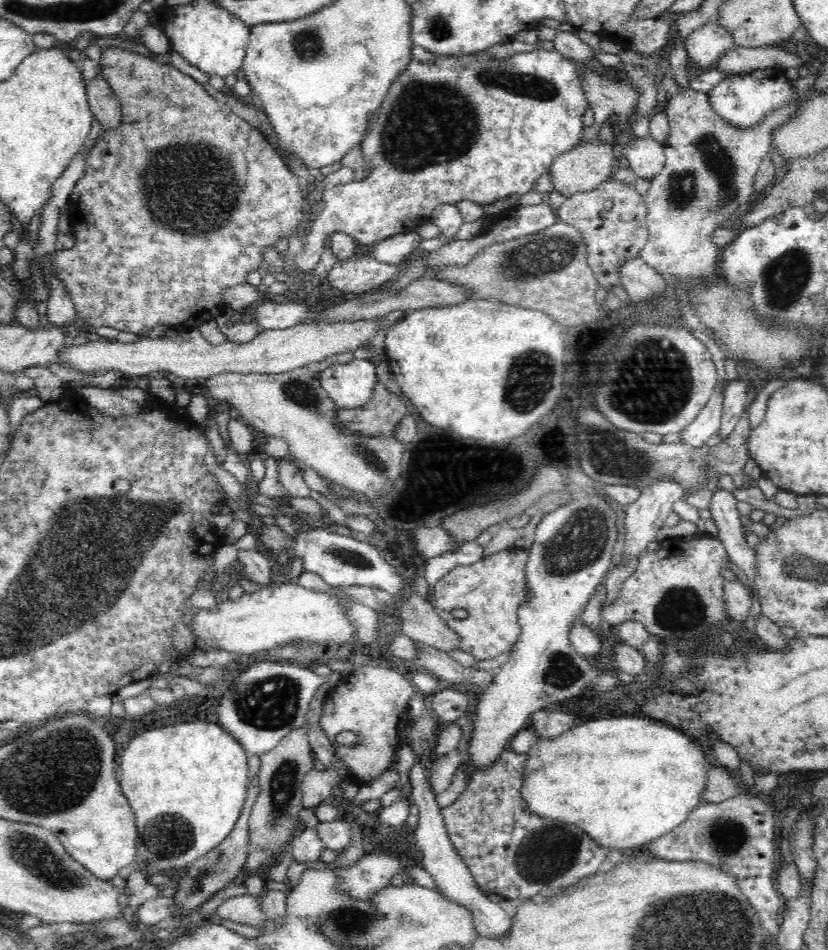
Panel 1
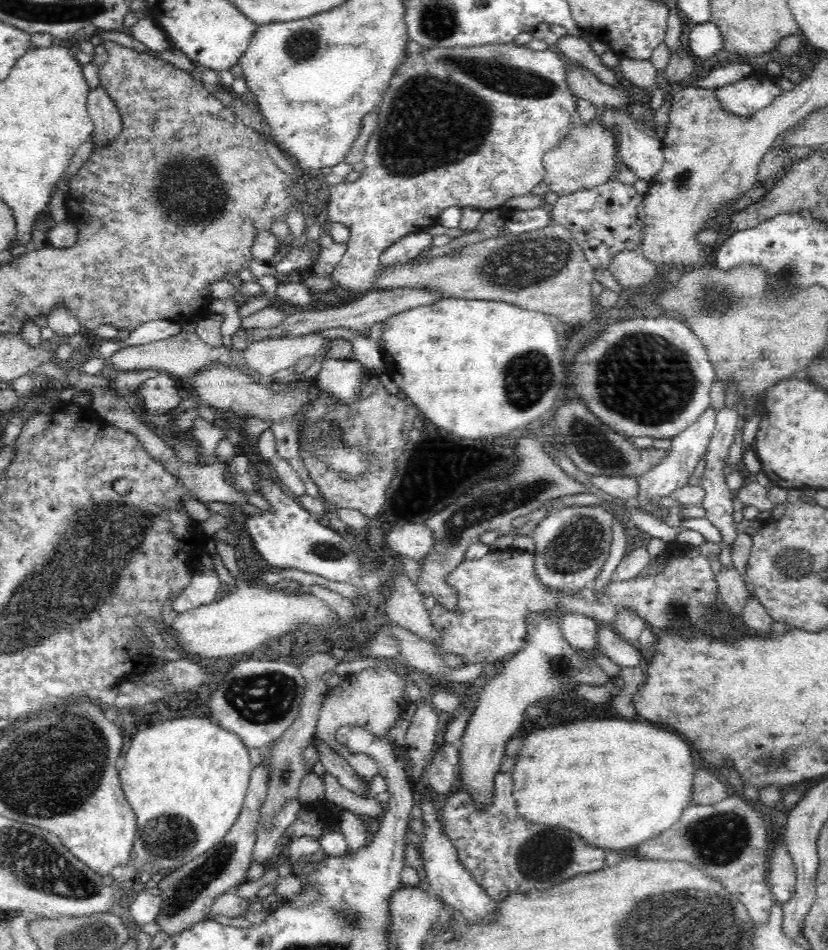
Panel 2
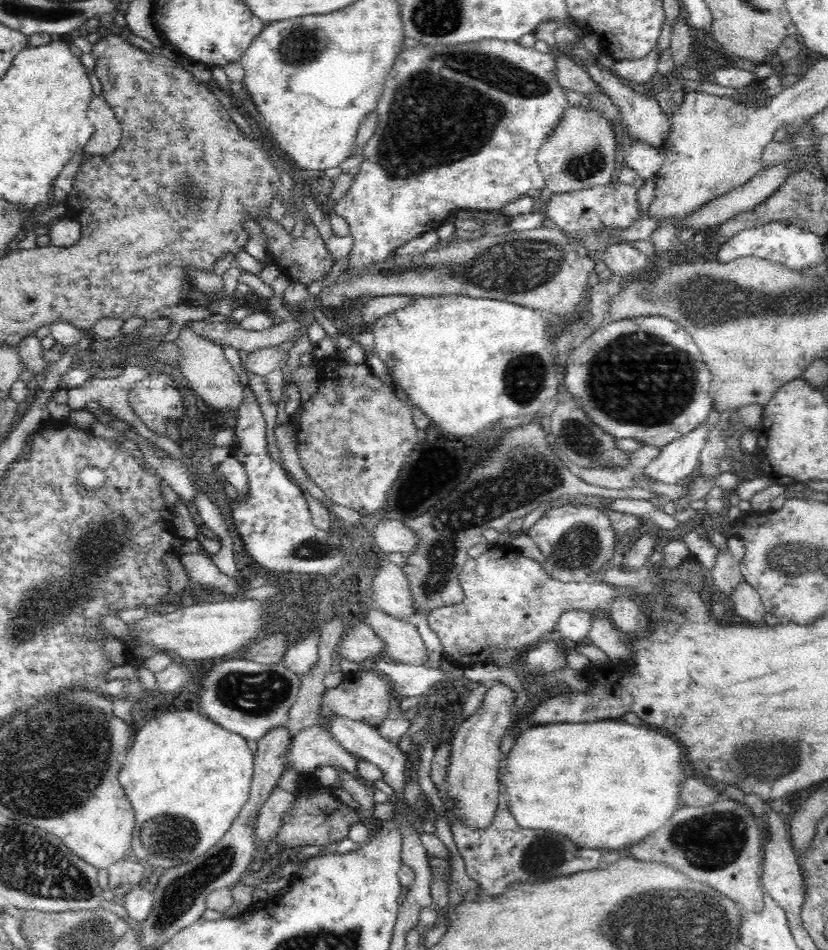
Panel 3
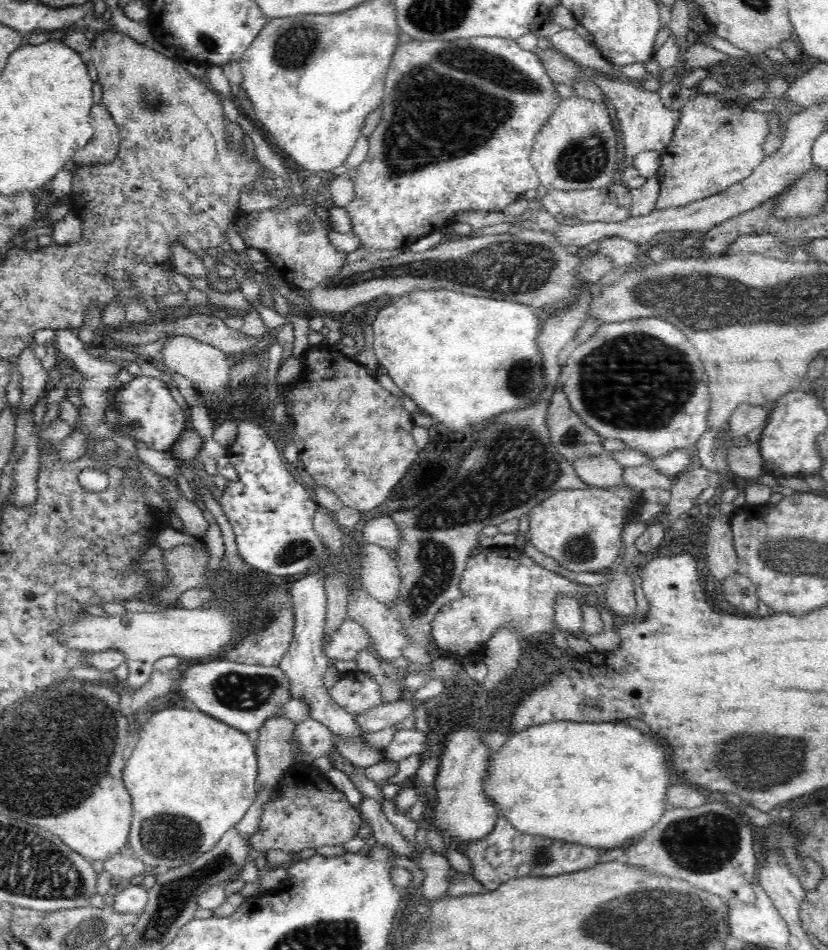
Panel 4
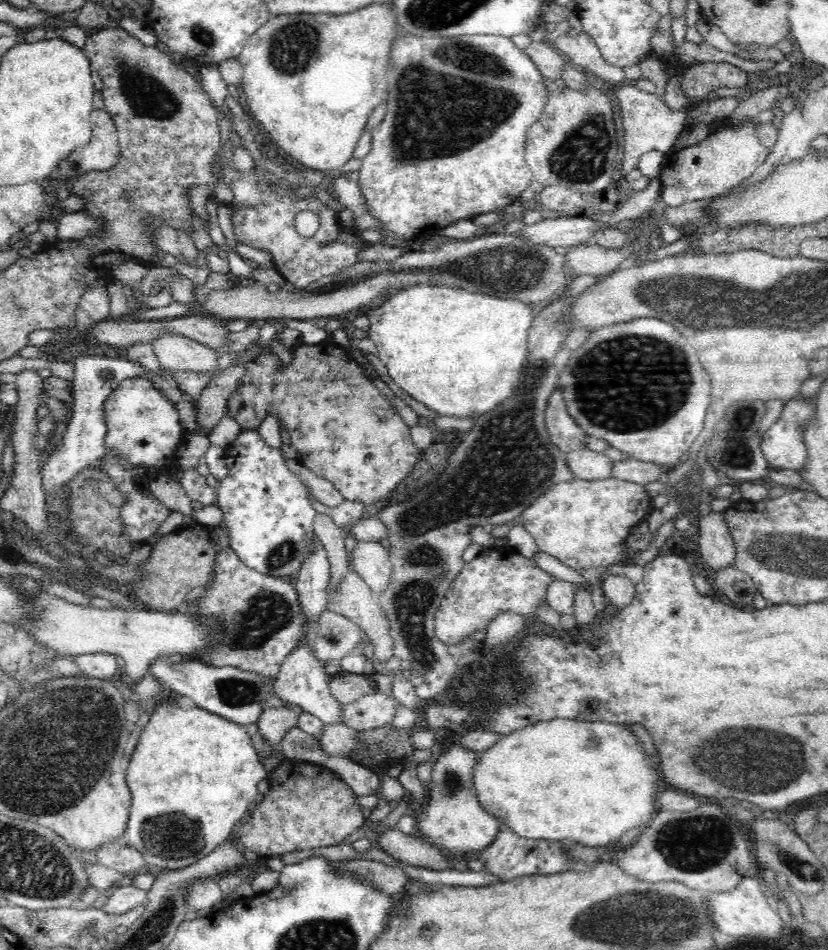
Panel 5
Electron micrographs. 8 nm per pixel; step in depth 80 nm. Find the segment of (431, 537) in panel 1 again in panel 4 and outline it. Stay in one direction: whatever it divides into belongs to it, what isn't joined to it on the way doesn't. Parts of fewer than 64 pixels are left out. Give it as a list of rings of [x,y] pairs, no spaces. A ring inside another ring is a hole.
[[[382,515],[366,522],[361,530],[361,537],[366,543],[377,544],[384,550],[395,550],[402,544],[402,535],[392,517]]]

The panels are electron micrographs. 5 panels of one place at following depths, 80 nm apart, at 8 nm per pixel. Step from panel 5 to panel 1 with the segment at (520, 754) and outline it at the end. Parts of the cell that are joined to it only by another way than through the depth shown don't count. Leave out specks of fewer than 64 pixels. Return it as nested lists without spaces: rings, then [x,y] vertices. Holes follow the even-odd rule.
[[[622,716],[619,718],[592,719],[589,722],[581,722],[573,730],[564,732],[556,738],[537,738],[532,748],[528,752],[529,760],[524,767],[524,786],[522,786],[522,797],[526,799],[528,809],[544,818],[551,820],[564,820],[564,822],[572,822],[578,828],[582,828],[586,834],[590,834],[590,838],[594,838],[596,843],[609,850],[637,850],[644,849],[650,842],[654,842],[656,838],[660,838],[670,832],[673,832],[678,826],[681,826],[692,814],[694,808],[698,808],[702,802],[702,794],[706,788],[706,780],[708,780],[708,770],[716,763],[710,760],[712,754],[706,754],[692,738],[688,738],[688,734],[684,731],[676,730],[664,722],[652,720],[648,717]]]

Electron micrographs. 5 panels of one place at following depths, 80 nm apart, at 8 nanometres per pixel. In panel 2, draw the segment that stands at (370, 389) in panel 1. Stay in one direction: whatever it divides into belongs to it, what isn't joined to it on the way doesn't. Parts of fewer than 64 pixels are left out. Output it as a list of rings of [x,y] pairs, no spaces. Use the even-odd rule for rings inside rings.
[[[323,360],[316,366],[314,385],[327,392],[338,404],[358,400],[367,370],[358,360]]]

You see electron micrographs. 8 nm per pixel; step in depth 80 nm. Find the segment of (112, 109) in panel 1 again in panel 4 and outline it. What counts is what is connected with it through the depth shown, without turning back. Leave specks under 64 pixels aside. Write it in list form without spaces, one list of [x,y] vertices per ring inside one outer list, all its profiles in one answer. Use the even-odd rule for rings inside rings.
[[[104,103],[92,105],[89,121],[94,129],[93,137],[82,150],[74,153],[72,160],[64,166],[72,172],[84,165],[103,165],[117,157],[122,135]]]

